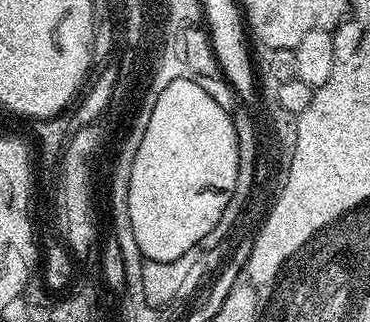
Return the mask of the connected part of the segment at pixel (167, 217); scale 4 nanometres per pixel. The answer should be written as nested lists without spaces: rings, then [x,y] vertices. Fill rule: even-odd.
[[[190,80],[169,83],[156,98],[156,106],[149,108],[148,126],[140,150],[132,162],[132,178],[128,186],[128,211],[134,212],[134,232],[138,232],[138,244],[150,252],[150,256],[169,260],[178,252],[190,248],[222,212],[222,204],[234,197],[238,173],[238,135],[230,115],[220,108],[196,84]]]

